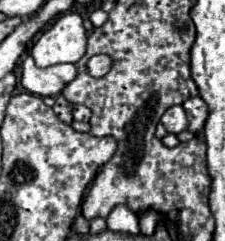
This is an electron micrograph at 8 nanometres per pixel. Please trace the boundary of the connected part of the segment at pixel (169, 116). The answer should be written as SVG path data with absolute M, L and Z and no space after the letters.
M172 106L172 108L168 108L168 110L164 112L164 116L162 116L162 124L166 126L166 130L168 130L170 134L180 134L180 132L184 132L186 126L188 126L184 108L182 108L182 106Z

